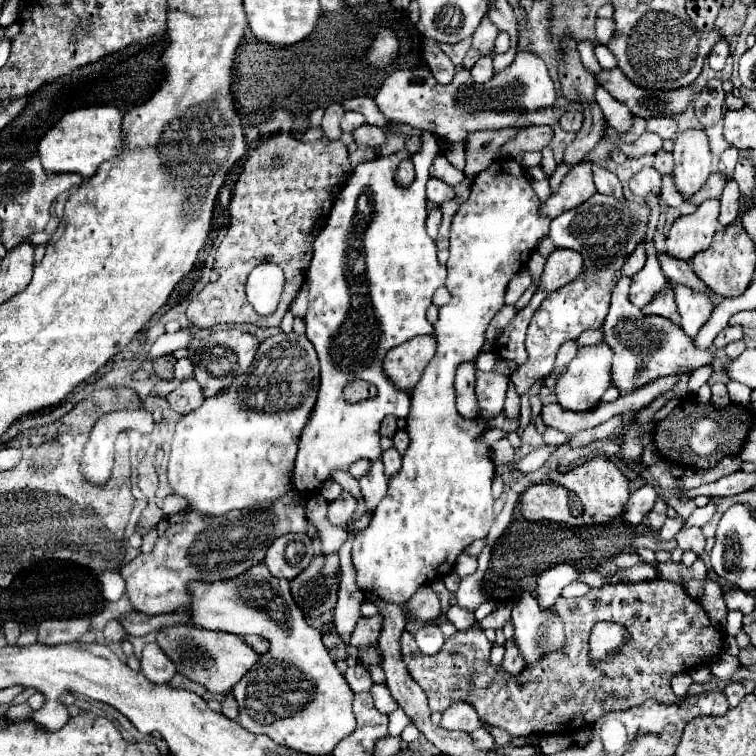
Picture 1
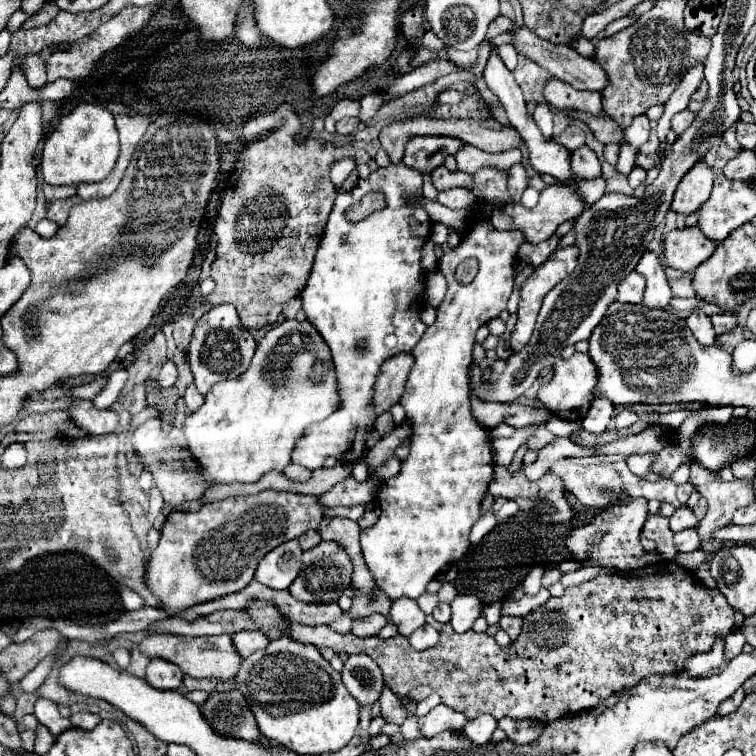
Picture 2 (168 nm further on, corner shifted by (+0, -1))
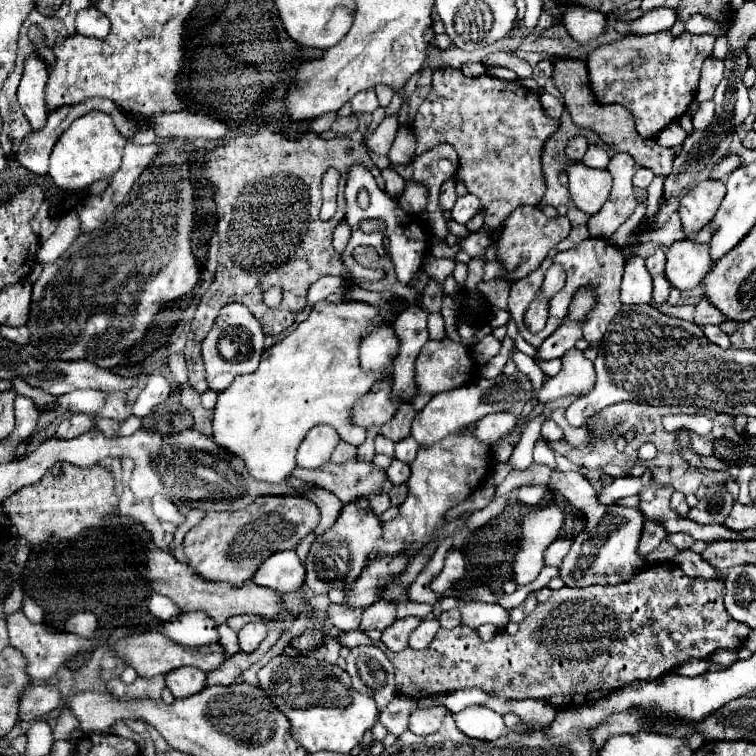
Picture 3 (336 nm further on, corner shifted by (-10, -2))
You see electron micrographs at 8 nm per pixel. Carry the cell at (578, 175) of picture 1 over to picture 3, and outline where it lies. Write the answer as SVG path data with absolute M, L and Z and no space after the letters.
M530 206L516 208L508 216L504 230L500 232L494 260L500 262L508 274L512 274L510 282L522 280L542 264L542 260L546 258L550 248L556 246L558 242L562 242L570 234L570 230L572 230L572 226L570 226L570 220L566 216L546 218L540 208L530 208Z

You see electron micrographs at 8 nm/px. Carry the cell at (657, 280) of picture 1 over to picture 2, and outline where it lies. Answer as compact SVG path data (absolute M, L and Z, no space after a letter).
M632 271L624 283L618 287L618 301L620 303L640 303L644 295L644 277L636 271Z

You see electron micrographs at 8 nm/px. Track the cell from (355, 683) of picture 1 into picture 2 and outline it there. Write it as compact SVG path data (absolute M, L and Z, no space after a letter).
M350 655L342 669L342 681L360 705L372 705L384 687L382 671L368 655Z

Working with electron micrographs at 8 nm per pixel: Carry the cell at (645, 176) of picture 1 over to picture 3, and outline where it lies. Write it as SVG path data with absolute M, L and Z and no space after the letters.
M638 168L636 174L634 174L634 186L636 186L636 188L648 188L650 182L652 182L652 178L654 178L654 174L652 174L650 170Z

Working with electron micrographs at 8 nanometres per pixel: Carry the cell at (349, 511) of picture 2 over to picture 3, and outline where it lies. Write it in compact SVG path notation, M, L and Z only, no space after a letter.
M378 494L378 496L370 496L370 504L372 504L372 510L380 516L384 510L390 508L390 498L386 494Z

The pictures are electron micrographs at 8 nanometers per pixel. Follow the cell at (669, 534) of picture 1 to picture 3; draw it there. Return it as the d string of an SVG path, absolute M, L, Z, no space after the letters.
M718 480L718 490L710 488L688 514L690 520L698 524L722 524L730 514L734 500L726 488L726 480Z

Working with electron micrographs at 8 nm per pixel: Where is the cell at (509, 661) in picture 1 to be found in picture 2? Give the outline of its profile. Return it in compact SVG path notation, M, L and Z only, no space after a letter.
M502 617L500 619L500 629L504 629L514 643L516 637L520 635L520 631L522 631L522 617Z

